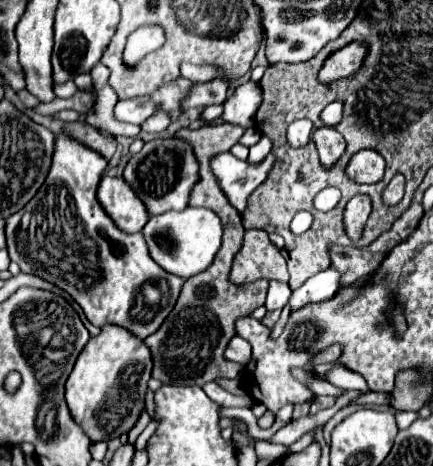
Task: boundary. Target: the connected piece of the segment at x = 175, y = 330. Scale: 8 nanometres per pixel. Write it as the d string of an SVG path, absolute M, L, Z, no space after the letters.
M222 123L222 125L200 127L200 131L176 131L176 135L174 135L174 137L184 139L192 145L194 157L200 165L200 181L192 187L188 205L190 207L206 207L206 209L214 211L222 221L224 235L222 235L222 247L216 253L212 265L206 271L192 275L190 279L184 281L180 297L178 297L172 313L166 317L166 321L162 323L162 327L156 333L146 337L146 345L148 345L148 349L152 353L152 361L154 361L152 377L162 383L168 383L168 385L192 385L194 383L194 385L202 387L204 383L214 381L218 377L228 377L228 379L238 377L242 371L242 365L226 361L224 351L228 347L228 341L236 335L236 321L240 317L252 315L254 309L264 305L264 299L266 299L268 281L264 281L264 279L243 285L232 285L228 281L232 259L242 245L244 227L242 227L240 213L236 213L236 209L232 209L230 201L224 197L224 193L216 185L212 171L208 171L208 159L216 153L230 151L230 147L234 143L238 143L242 133L244 133L244 127Z

